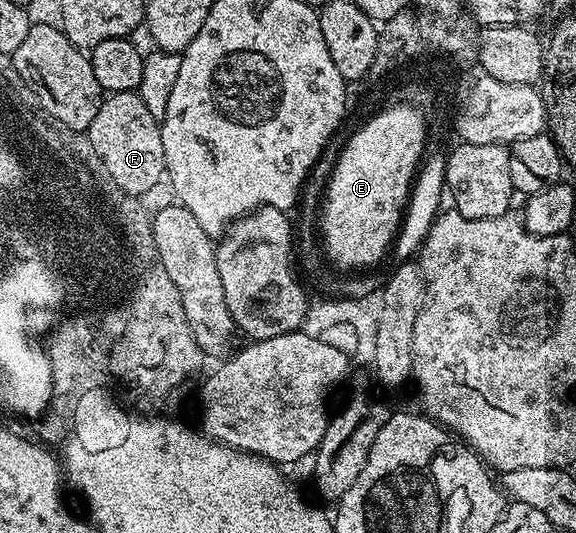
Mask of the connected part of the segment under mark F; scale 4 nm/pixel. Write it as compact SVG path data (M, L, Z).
M137 92L109 94L98 107L91 127L98 153L105 158L110 173L122 188L141 190L153 185L164 155L162 127L156 119L152 119L148 107L144 107L144 99L140 99Z

